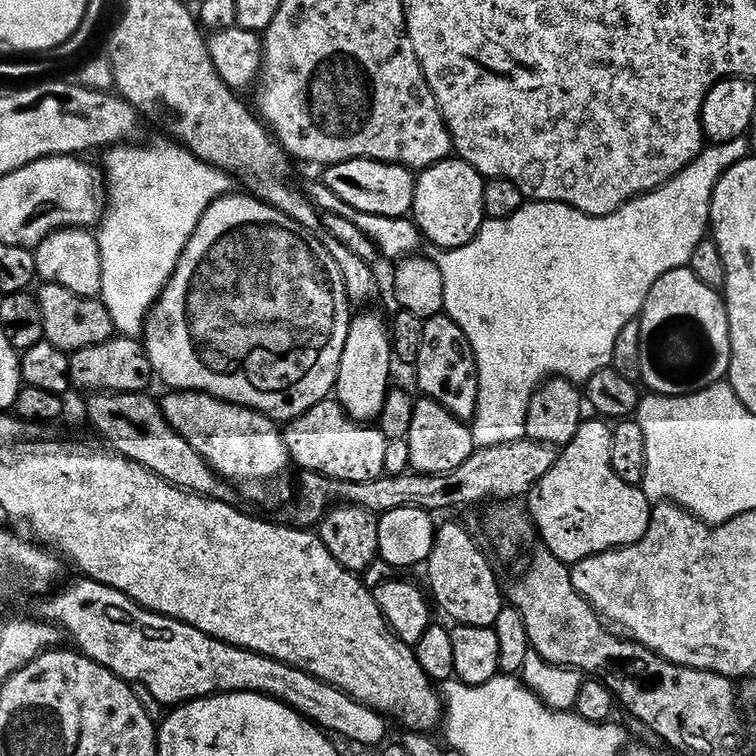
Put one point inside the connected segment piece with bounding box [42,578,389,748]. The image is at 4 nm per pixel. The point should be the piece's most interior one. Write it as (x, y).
(176, 663)

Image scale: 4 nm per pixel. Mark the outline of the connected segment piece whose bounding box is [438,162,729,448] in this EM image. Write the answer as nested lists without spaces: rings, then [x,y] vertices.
[[[697,162],[691,164],[682,174],[678,174],[669,184],[664,184],[656,192],[646,192],[643,196],[628,204],[622,205],[614,214],[609,216],[588,216],[577,208],[571,208],[569,204],[559,204],[549,200],[537,200],[526,202],[514,214],[505,220],[485,219],[478,235],[466,246],[461,248],[450,248],[439,253],[438,263],[442,270],[444,279],[444,312],[470,338],[470,346],[474,346],[474,354],[480,371],[480,394],[478,396],[478,410],[476,418],[471,425],[472,434],[476,437],[476,443],[480,448],[498,447],[503,444],[518,443],[527,437],[527,418],[530,410],[531,400],[535,394],[552,377],[575,382],[586,382],[594,374],[598,374],[603,368],[612,364],[612,355],[616,349],[618,338],[622,330],[628,324],[633,323],[644,310],[644,303],[648,300],[650,290],[670,270],[689,267],[693,262],[692,255],[700,248],[704,235],[709,235],[712,222],[712,195],[722,178],[726,174],[729,165],[704,164]]]

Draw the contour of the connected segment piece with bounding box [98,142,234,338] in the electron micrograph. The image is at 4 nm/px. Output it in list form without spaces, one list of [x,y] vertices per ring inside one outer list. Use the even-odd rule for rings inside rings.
[[[129,142],[106,152],[108,211],[98,228],[102,254],[102,290],[99,299],[104,301],[106,310],[110,310],[110,318],[121,337],[143,337],[152,307],[170,282],[202,214],[206,214],[206,210],[218,198],[233,191],[234,180],[228,172],[199,160],[179,143],[171,143],[140,145],[140,142]]]

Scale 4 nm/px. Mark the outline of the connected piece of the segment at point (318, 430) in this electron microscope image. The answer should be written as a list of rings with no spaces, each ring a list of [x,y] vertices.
[[[335,398],[318,402],[309,412],[291,421],[283,429],[284,444],[297,469],[320,472],[331,480],[374,482],[386,475],[386,450],[390,441],[379,426],[357,422]]]

